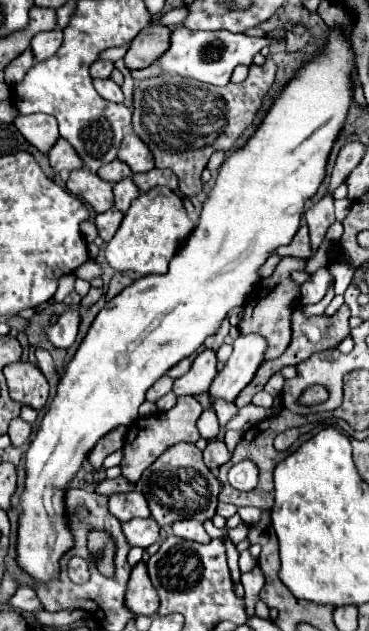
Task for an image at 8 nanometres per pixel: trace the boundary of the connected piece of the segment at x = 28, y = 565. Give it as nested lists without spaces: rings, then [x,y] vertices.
[[[333,28],[331,34],[329,34],[329,44],[327,44],[325,52],[323,52],[321,56],[317,56],[315,60],[307,62],[307,64],[295,74],[295,78],[293,78],[293,80],[283,88],[283,92],[275,98],[275,102],[273,102],[271,110],[267,112],[267,116],[265,116],[263,124],[259,126],[259,130],[249,138],[249,142],[247,142],[241,150],[231,152],[231,154],[227,156],[227,160],[223,162],[223,166],[221,166],[219,172],[217,172],[215,186],[213,186],[213,190],[209,192],[207,202],[203,204],[203,212],[201,212],[201,216],[199,216],[199,222],[197,222],[193,234],[181,244],[181,248],[177,250],[177,254],[173,256],[173,260],[171,260],[171,264],[169,264],[169,270],[167,270],[165,274],[161,274],[161,276],[143,276],[143,278],[139,278],[137,282],[133,282],[131,286],[127,286],[121,294],[117,294],[117,298],[109,300],[109,302],[103,306],[103,310],[97,314],[97,318],[93,320],[93,324],[91,324],[91,328],[89,328],[85,340],[81,342],[77,354],[75,354],[73,360],[67,364],[67,368],[65,368],[65,372],[63,372],[63,376],[61,376],[61,380],[59,380],[57,396],[55,396],[55,400],[53,400],[49,412],[45,414],[45,418],[43,418],[43,422],[41,422],[41,426],[39,426],[39,430],[37,430],[33,442],[31,442],[31,448],[27,450],[27,480],[25,480],[25,492],[23,492],[23,496],[21,496],[21,516],[19,516],[19,530],[17,530],[17,560],[19,560],[21,568],[23,568],[25,572],[29,572],[35,580],[39,580],[39,582],[53,580],[53,578],[59,574],[59,560],[61,560],[61,556],[73,546],[73,538],[71,538],[71,532],[69,532],[69,528],[67,528],[67,518],[65,518],[63,494],[65,494],[65,488],[67,488],[69,480],[77,474],[77,470],[79,470],[83,458],[91,452],[91,448],[97,444],[97,440],[99,440],[101,436],[105,436],[107,432],[111,432],[111,430],[117,428],[117,426],[129,426],[131,422],[137,420],[137,410],[139,410],[139,406],[145,402],[145,392],[147,392],[171,366],[175,366],[179,360],[183,360],[183,358],[191,356],[193,352],[197,352],[197,350],[203,346],[203,340],[205,340],[207,336],[211,336],[211,334],[217,332],[217,328],[219,328],[219,324],[223,322],[223,318],[225,318],[235,306],[241,306],[241,304],[249,298],[249,294],[253,292],[255,284],[259,282],[259,268],[261,268],[261,264],[267,260],[267,256],[269,256],[271,252],[275,252],[281,244],[289,244],[291,238],[295,236],[295,232],[297,232],[297,228],[299,228],[299,222],[301,222],[301,214],[303,214],[303,210],[305,210],[305,200],[309,200],[309,198],[317,192],[317,188],[319,188],[319,184],[321,184],[321,180],[323,180],[323,176],[325,176],[325,164],[327,164],[331,146],[333,146],[333,142],[335,142],[339,130],[341,130],[343,124],[345,124],[347,108],[349,108],[349,102],[351,102],[351,96],[353,96],[353,92],[351,92],[351,76],[353,76],[353,52],[351,52],[349,40],[347,40],[347,36],[345,36],[345,30],[335,30],[335,28]]]

